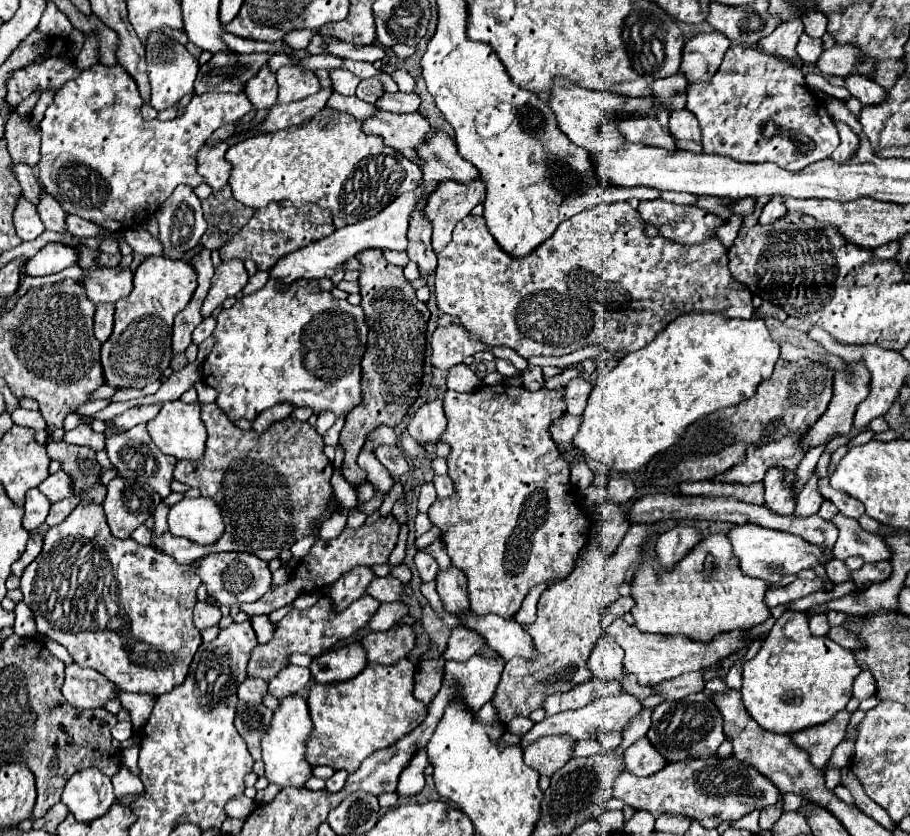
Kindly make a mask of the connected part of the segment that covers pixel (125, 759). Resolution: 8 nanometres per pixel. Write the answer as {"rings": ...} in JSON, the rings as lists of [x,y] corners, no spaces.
{"rings":[[[135,745],[130,748],[122,750],[122,762],[130,769],[130,771],[139,775],[140,771],[138,766],[138,755],[140,746]]]}

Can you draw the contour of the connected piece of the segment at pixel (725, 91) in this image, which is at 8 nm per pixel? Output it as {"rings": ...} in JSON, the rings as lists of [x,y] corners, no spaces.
{"rings":[[[731,46],[723,58],[717,74],[707,82],[689,84],[687,108],[697,116],[701,124],[701,146],[709,154],[729,156],[737,162],[775,162],[777,166],[797,172],[805,166],[829,158],[839,146],[839,136],[829,118],[825,106],[813,98],[805,84],[805,76],[799,68],[781,62],[769,54],[759,52],[757,48]]]}

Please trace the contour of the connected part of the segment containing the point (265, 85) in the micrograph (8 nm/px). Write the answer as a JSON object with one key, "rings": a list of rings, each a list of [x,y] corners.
{"rings":[[[261,68],[255,78],[251,78],[245,86],[245,96],[253,104],[255,110],[269,108],[277,102],[277,80],[275,74],[267,68]]]}

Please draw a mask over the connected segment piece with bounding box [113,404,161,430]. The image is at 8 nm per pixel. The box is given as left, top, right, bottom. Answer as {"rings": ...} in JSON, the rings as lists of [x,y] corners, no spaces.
{"rings":[[[147,404],[147,406],[133,406],[129,410],[125,410],[123,414],[119,414],[113,424],[119,428],[119,430],[129,430],[137,424],[143,424],[143,422],[149,422],[151,418],[155,418],[155,414],[159,412],[161,404]]]}

